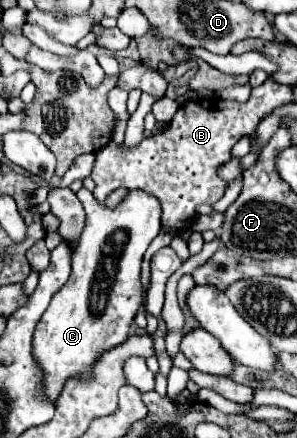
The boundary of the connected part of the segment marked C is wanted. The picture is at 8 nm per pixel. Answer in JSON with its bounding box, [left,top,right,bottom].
[33,189,161,405]

